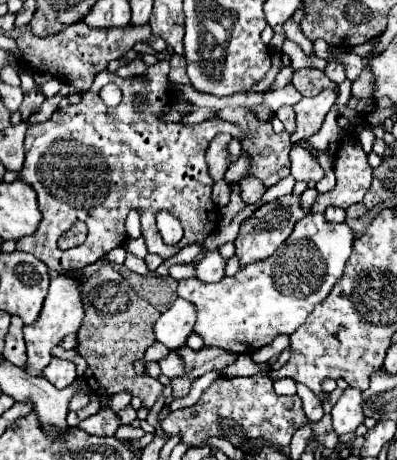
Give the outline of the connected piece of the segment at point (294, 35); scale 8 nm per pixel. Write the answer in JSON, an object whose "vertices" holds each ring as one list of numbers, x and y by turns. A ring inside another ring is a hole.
{"vertices":[[292,18,288,22,284,22,284,32,286,32,286,38,288,40,294,40,296,44,300,44,306,54,312,54,312,42,302,34,298,22,294,22]]}

